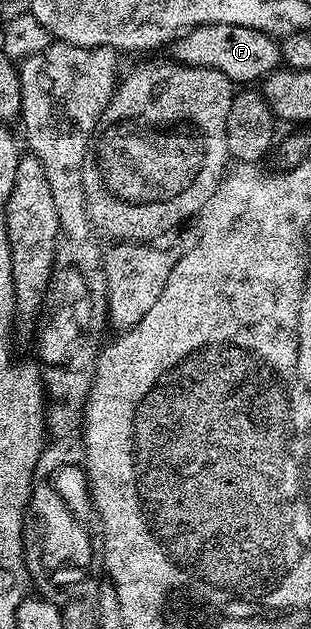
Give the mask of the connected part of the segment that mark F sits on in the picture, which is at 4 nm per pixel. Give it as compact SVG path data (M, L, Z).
M200 24L197 28L191 28L189 32L183 32L173 41L173 48L173 59L177 63L215 68L238 86L253 85L250 84L253 80L261 82L282 64L282 49L275 37L239 24Z

